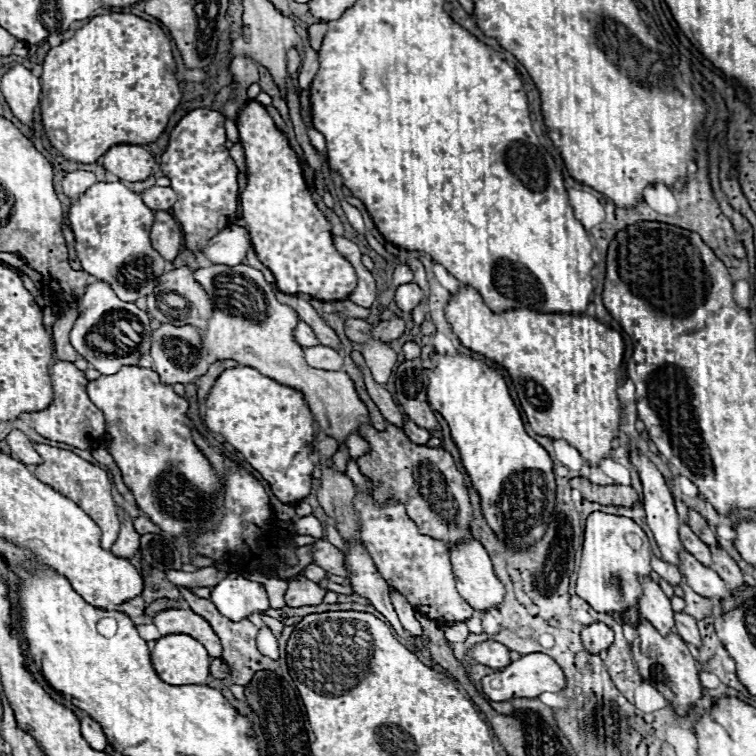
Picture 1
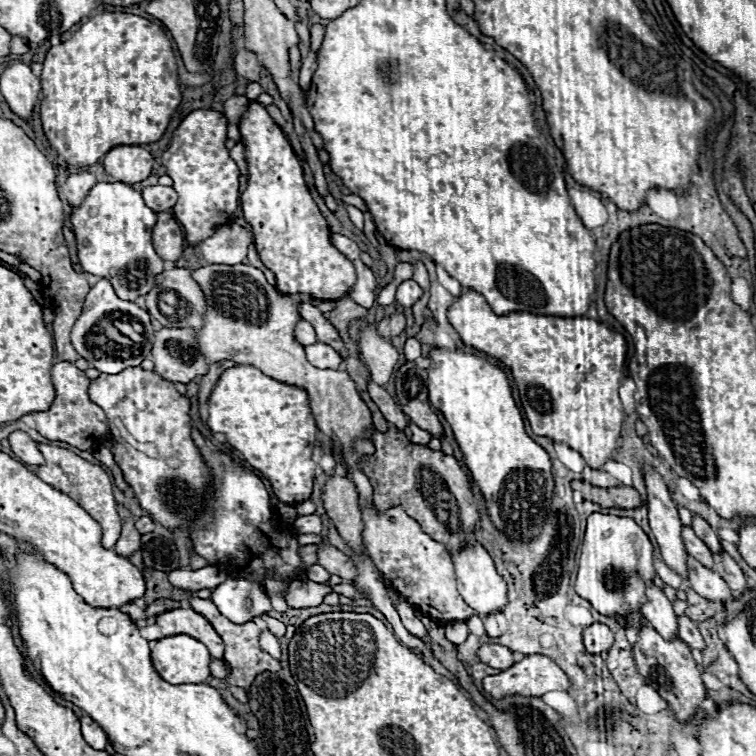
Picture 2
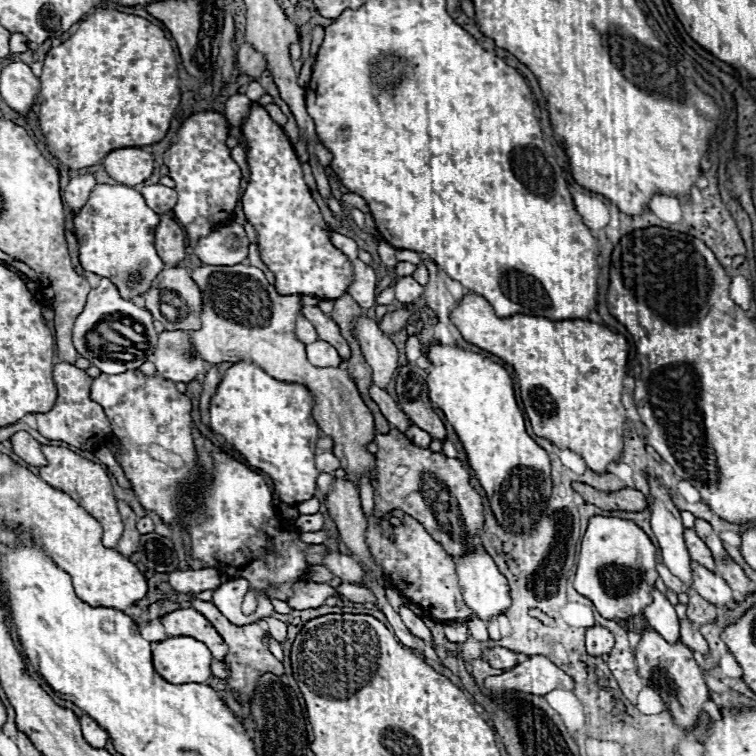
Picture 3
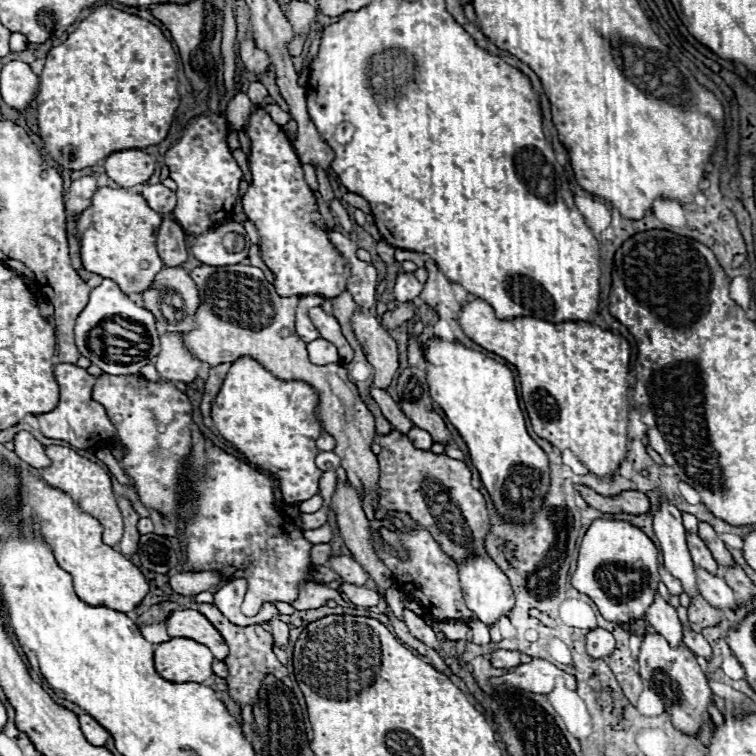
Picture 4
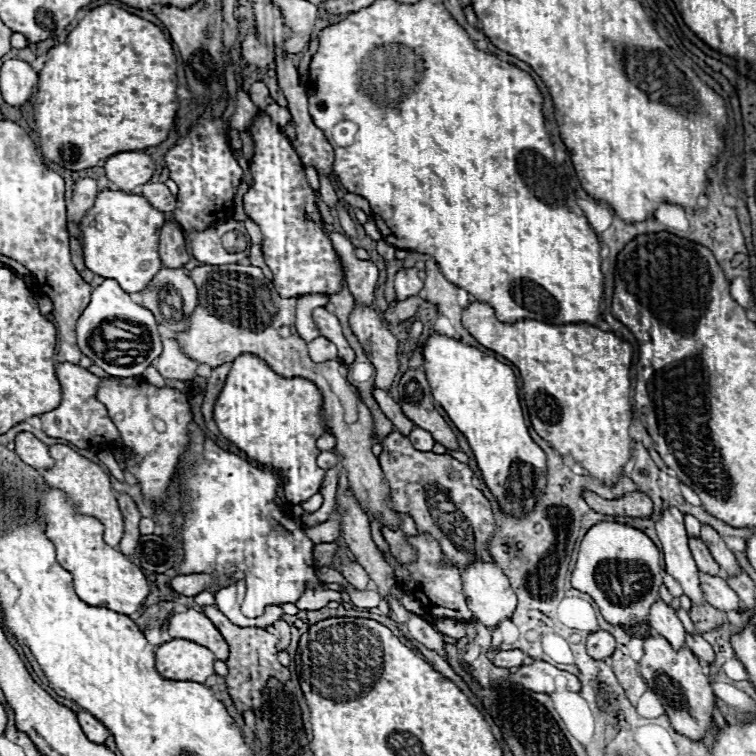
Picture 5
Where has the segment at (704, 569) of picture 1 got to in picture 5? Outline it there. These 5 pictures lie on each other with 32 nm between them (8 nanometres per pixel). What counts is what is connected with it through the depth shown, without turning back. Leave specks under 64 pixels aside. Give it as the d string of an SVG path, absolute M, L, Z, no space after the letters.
M700 572L700 588L704 592L706 602L712 604L714 608L718 608L722 612L738 612L740 610L740 598L726 584L724 578Z

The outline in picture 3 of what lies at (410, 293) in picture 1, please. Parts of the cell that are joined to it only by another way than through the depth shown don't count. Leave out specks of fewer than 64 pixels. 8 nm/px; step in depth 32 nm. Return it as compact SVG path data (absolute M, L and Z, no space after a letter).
M402 276L398 278L396 286L394 286L394 292L396 292L396 300L400 304L412 304L416 298L420 298L422 294L422 286L412 278L412 276Z

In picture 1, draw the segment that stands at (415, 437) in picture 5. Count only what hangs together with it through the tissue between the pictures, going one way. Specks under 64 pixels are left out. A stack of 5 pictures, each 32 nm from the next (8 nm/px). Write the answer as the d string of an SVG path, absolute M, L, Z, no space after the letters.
M406 420L404 432L406 432L406 436L408 436L414 444L426 444L426 442L430 440L430 432L424 430L424 428L420 428L420 426L416 426L412 420Z

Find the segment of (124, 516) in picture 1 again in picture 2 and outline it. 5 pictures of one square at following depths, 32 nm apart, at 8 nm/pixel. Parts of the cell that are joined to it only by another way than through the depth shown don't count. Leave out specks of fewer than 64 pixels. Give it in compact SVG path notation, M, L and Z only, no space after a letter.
M118 504L118 514L122 518L122 536L120 540L116 542L114 550L120 554L120 556L132 556L138 548L140 548L140 532L134 528L134 514L124 506L124 504Z

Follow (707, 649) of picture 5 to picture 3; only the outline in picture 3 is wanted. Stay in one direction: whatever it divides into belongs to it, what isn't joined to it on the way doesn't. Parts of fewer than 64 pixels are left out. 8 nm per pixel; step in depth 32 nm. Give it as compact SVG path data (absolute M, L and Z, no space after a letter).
M682 620L680 622L680 640L694 652L700 652L700 654L708 654L708 644L704 640L704 636L688 622L688 620Z

